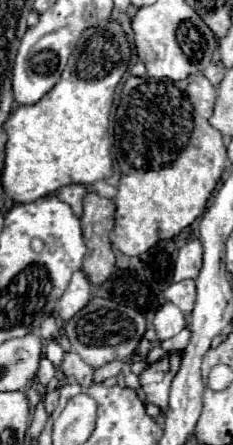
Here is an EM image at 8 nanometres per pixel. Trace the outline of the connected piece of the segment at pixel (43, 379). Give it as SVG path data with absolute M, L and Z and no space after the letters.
M41 356L41 362L39 362L39 370L37 370L37 378L43 386L47 386L47 382L55 376L55 366L51 360L47 360L45 356Z

